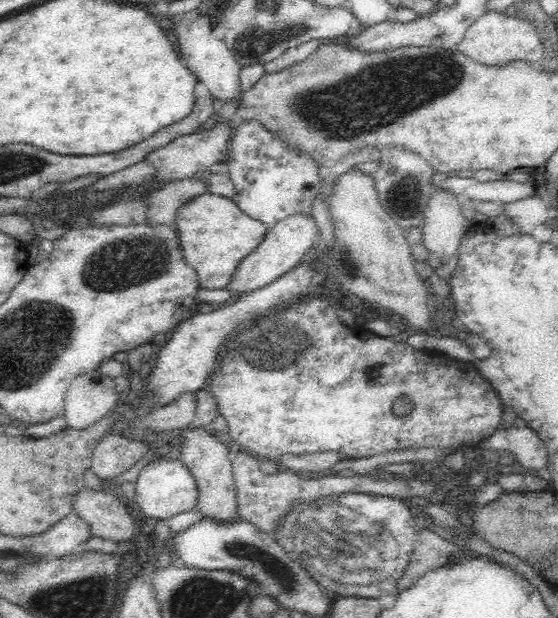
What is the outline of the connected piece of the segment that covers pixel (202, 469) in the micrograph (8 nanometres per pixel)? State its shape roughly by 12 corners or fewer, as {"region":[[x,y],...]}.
{"region":[[198,424],[179,431],[200,517],[239,521],[233,446]]}

